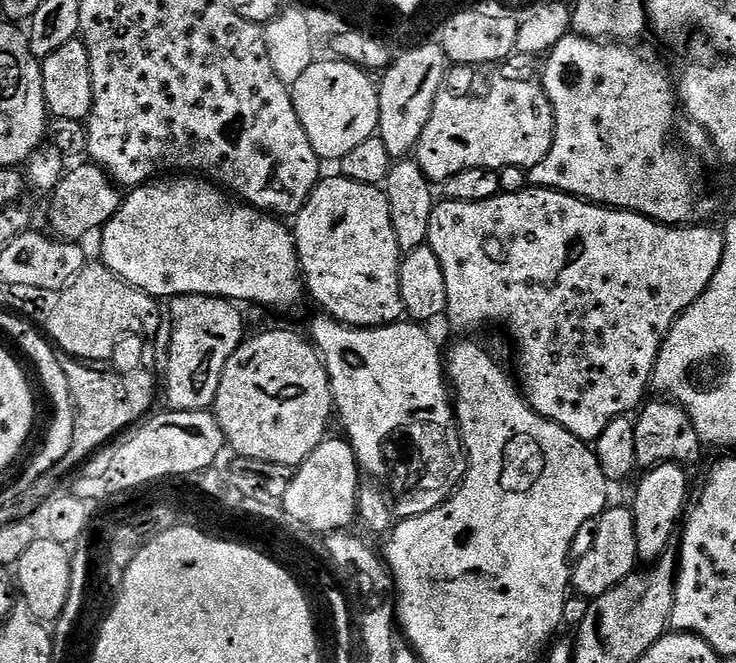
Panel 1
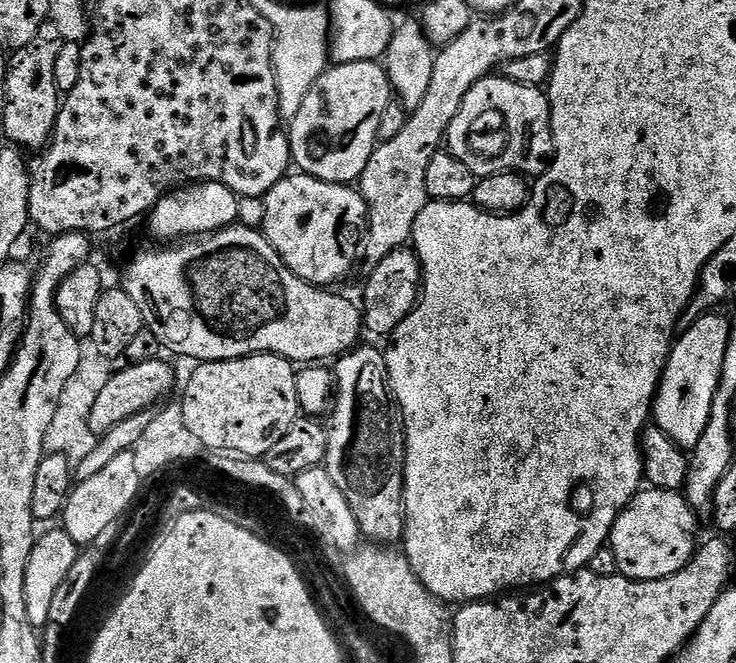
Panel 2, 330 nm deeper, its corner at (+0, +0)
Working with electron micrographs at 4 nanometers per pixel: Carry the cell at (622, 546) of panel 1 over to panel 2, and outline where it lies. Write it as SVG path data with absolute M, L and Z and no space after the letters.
M651 486L637 492L636 497L620 511L614 522L610 546L618 558L620 575L631 580L657 580L678 574L698 551L696 540L697 513L688 505L688 497L680 492L658 490Z

